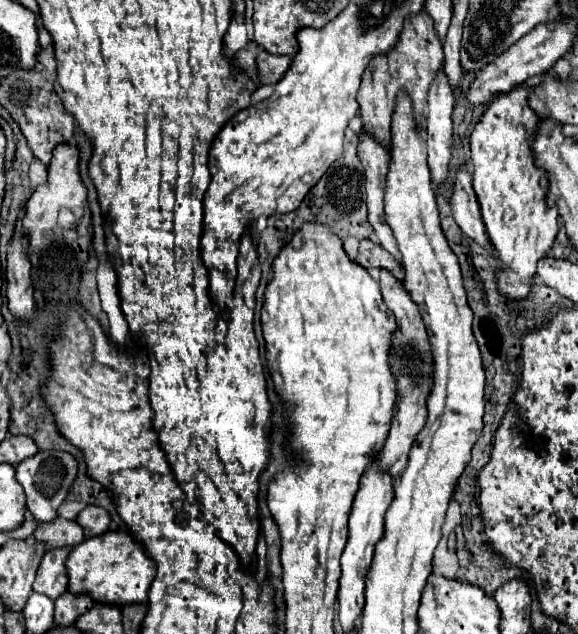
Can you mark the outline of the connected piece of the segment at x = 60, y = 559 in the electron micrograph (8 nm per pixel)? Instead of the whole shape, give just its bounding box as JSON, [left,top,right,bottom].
[34,548,68,600]

